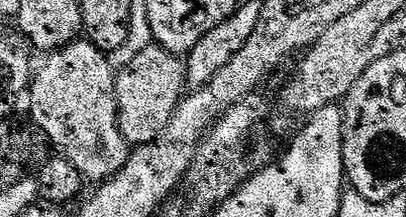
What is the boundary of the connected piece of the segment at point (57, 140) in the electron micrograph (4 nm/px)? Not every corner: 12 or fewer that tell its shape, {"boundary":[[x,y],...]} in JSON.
{"boundary":[[91,39],[57,49],[30,86],[31,120],[85,174],[133,146],[118,73]]}

